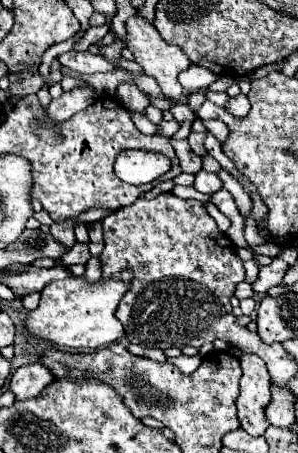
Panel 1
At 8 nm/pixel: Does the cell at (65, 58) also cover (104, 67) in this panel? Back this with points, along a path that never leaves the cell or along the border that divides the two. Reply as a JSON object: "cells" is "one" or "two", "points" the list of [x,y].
{"cells":"one","points":[[79,66]]}

